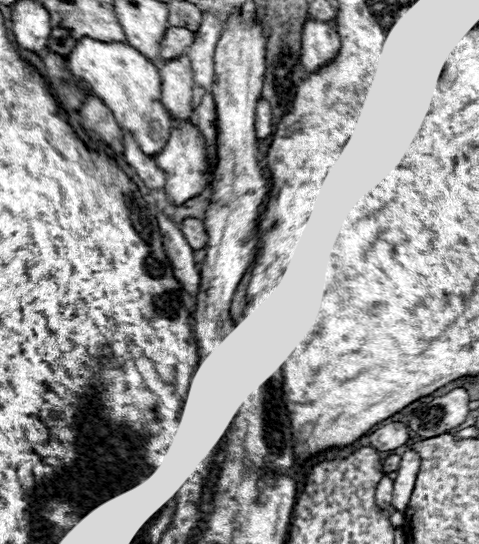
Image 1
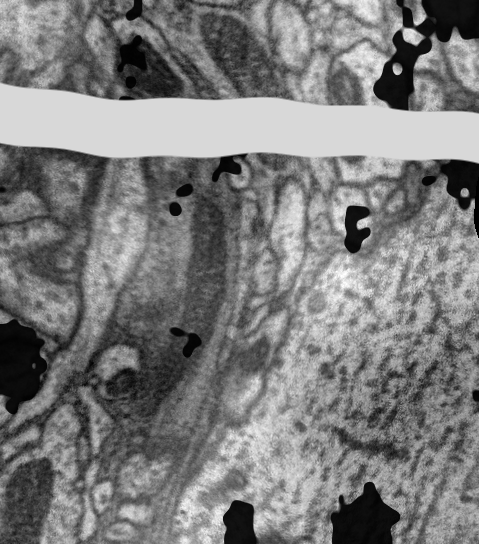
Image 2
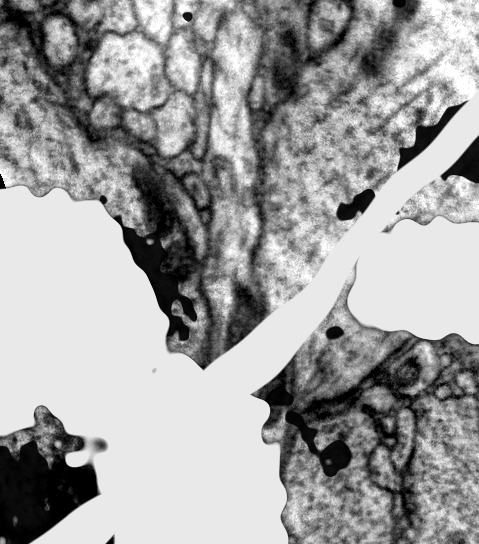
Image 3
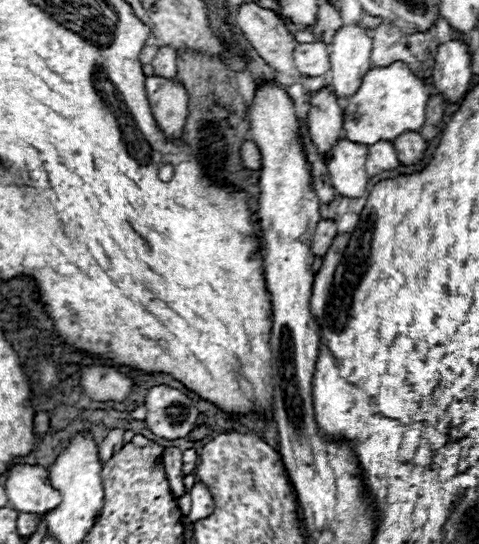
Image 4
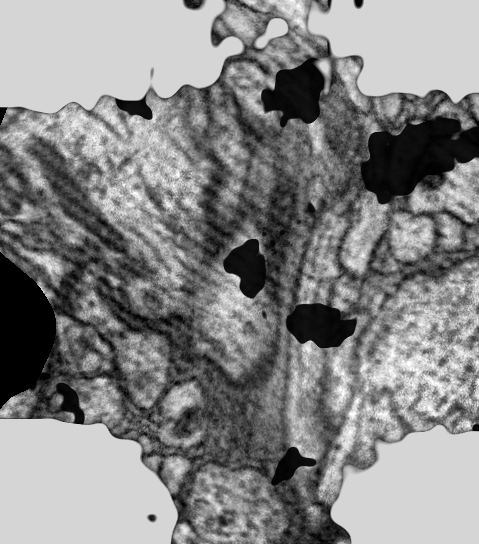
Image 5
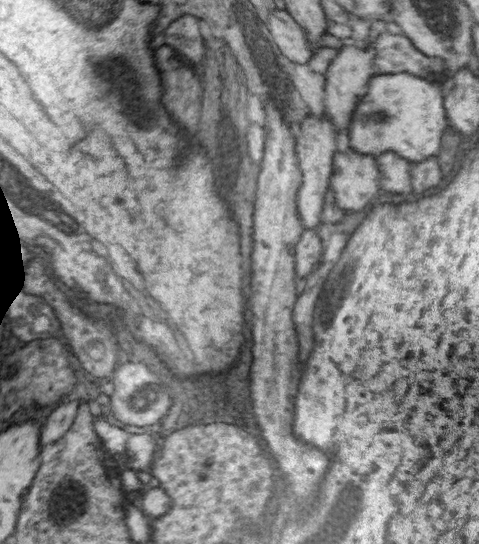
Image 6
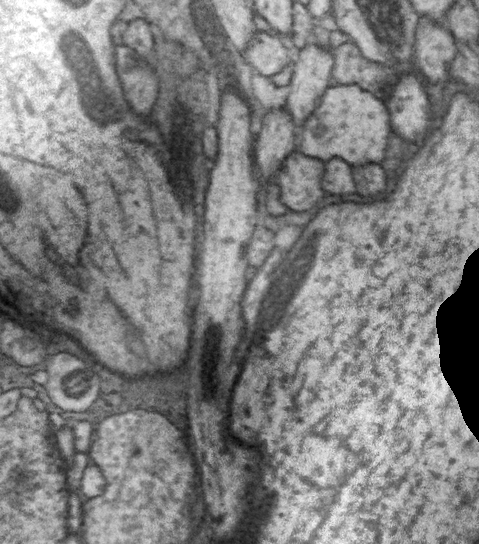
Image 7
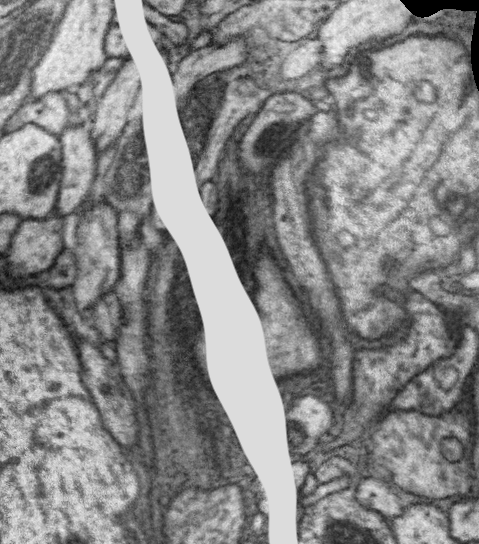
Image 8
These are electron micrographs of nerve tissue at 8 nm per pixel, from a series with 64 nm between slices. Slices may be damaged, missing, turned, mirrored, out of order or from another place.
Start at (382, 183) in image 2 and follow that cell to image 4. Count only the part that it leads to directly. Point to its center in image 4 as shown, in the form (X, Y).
(381, 156)

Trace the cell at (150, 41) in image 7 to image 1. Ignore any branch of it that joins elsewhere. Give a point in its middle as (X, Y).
(319, 11)

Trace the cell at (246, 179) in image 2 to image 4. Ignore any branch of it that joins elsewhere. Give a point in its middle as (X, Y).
(250, 153)

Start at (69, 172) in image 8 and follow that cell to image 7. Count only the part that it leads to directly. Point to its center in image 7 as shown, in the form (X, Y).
(312, 76)

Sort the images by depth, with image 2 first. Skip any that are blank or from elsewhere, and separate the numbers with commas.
2, 8, 5, 6, 7, 4, 3, 1

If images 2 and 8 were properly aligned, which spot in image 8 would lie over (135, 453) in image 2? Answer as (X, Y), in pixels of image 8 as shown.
(222, 519)

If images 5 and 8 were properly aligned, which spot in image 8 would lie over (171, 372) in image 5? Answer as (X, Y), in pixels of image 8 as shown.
(340, 399)

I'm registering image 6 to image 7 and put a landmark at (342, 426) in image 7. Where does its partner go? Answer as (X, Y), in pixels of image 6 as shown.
(409, 422)

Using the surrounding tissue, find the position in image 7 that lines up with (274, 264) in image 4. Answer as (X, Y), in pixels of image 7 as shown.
(210, 257)

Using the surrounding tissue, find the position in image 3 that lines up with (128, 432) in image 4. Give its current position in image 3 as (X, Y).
(450, 380)

